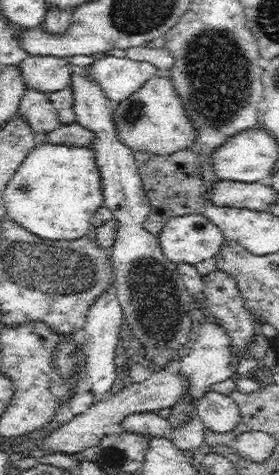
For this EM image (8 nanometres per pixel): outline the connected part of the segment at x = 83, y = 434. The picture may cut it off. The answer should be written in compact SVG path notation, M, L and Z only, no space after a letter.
M157 369L154 374L141 383L131 383L115 394L109 394L104 399L97 400L87 411L76 415L68 423L62 423L53 429L43 441L39 443L41 449L77 455L87 449L95 447L106 436L106 427L113 423L121 424L127 415L137 412L153 412L154 410L172 407L181 401L187 391L187 376L178 370Z

